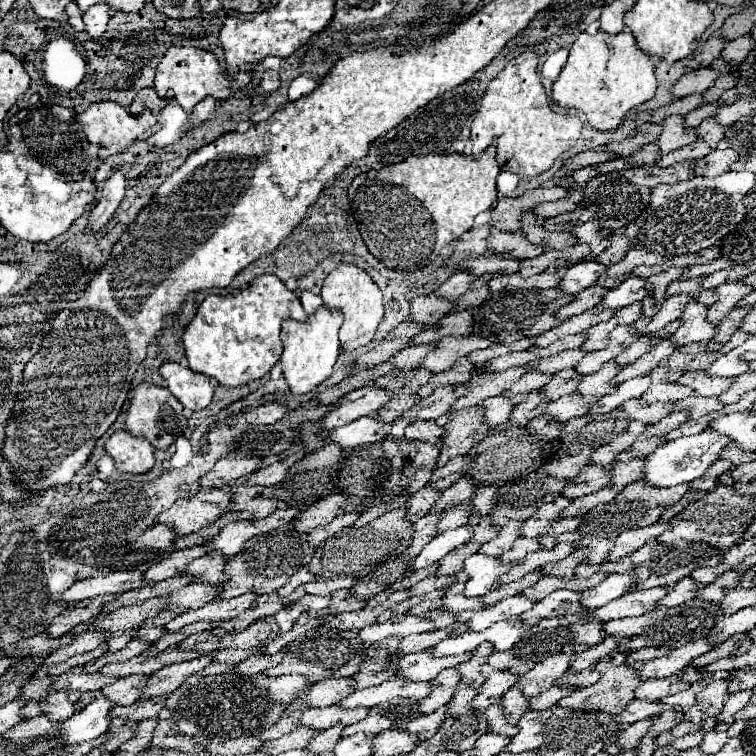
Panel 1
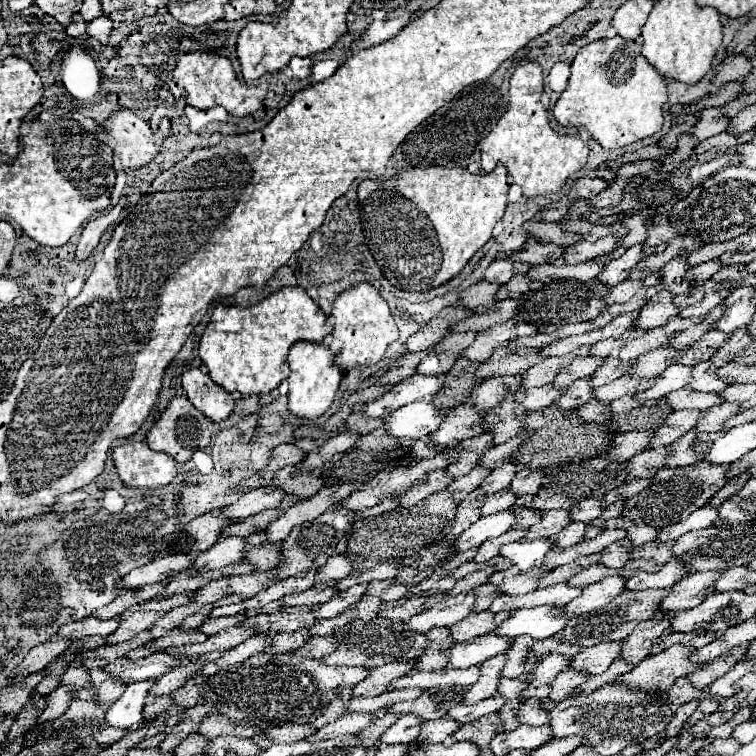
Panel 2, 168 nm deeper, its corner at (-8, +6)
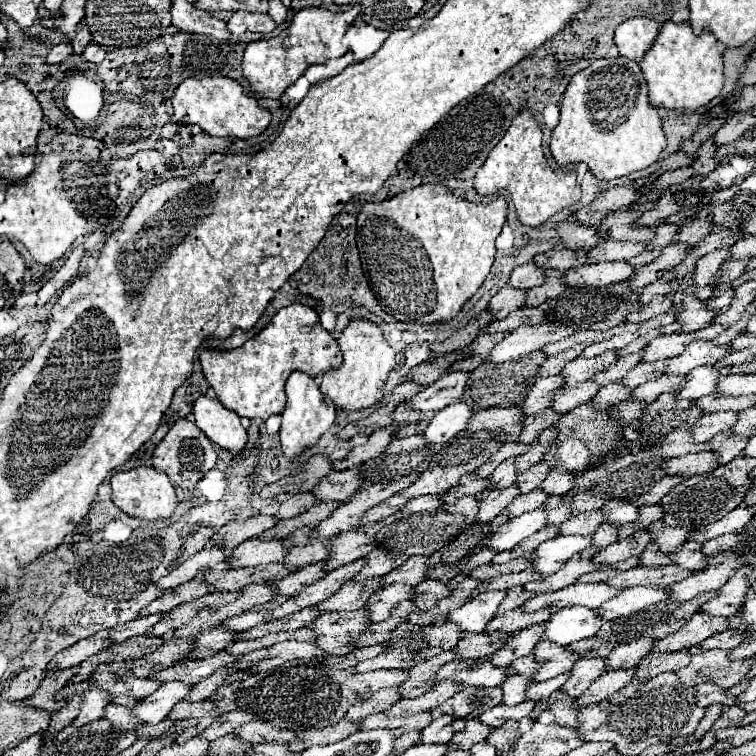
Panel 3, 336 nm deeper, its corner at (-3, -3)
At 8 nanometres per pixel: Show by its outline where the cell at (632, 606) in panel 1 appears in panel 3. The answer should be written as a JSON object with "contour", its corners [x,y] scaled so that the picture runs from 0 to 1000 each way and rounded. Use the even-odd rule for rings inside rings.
{"contour":[[[979,753],[963,769],[963,774],[950,782],[950,790],[929,803],[929,808],[942,811],[942,816],[947,816],[947,813],[958,813],[958,816],[976,813],[981,808],[984,798],[987,798],[992,776],[995,776],[995,769],[989,766],[989,758],[992,758],[992,753]]]}

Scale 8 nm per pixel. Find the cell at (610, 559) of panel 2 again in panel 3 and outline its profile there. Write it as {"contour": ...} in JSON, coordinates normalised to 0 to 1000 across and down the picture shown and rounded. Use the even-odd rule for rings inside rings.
{"contour":[[[860,718],[854,724],[854,729],[847,734],[847,742],[849,742],[849,747],[889,747],[892,745],[884,731],[876,731],[870,726],[868,718]]]}

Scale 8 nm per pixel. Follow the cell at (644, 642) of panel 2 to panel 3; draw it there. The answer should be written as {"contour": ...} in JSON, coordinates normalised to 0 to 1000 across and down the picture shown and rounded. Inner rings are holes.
{"contour":[[[921,811],[907,829],[881,840],[873,845],[873,853],[868,853],[868,864],[881,864],[881,861],[899,861],[910,858],[915,853],[923,853],[926,848],[937,845],[939,840],[955,837],[963,832],[963,819],[960,816],[942,816],[934,811]]]}

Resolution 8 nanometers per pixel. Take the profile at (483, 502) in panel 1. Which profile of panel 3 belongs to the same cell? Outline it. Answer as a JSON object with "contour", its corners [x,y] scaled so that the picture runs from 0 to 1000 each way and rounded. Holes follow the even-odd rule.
{"contour":[[[746,620],[730,622],[722,631],[714,647],[728,655],[742,655],[755,648],[762,639],[762,627]]]}

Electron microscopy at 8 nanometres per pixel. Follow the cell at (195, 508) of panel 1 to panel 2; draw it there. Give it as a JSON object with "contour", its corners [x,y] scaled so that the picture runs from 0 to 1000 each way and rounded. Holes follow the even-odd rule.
{"contour":[[[361,643],[337,646],[337,648],[324,651],[313,664],[290,672],[287,677],[306,685],[306,688],[321,688],[332,680],[340,680],[340,677],[351,675],[351,672],[366,672],[374,656],[377,653],[369,646],[361,646]]]}

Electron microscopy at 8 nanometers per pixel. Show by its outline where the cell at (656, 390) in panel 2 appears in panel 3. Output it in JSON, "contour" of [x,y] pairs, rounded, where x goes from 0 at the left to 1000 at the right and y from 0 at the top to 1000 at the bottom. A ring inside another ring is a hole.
{"contour":[[[931,483],[931,485],[921,485],[915,493],[907,496],[907,512],[902,512],[897,517],[897,525],[907,525],[907,528],[926,528],[931,522],[947,520],[947,509],[950,501],[958,499],[963,493],[958,493],[950,483]]]}

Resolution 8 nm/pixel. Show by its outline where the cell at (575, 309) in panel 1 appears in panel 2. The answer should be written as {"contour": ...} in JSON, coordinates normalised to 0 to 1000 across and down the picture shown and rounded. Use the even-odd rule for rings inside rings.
{"contour":[[[827,370],[827,373],[819,373],[816,378],[811,378],[806,384],[806,389],[800,392],[800,399],[829,399],[848,378],[851,378],[848,370]]]}

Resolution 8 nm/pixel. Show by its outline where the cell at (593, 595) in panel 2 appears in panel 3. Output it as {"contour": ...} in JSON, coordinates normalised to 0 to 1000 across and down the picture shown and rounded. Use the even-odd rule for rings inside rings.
{"contour":[[[833,776],[825,779],[815,792],[802,795],[794,803],[794,811],[799,811],[799,819],[817,819],[828,816],[833,811],[841,811],[857,800],[868,800],[873,795],[884,795],[884,776],[881,779],[868,779],[868,776]]]}

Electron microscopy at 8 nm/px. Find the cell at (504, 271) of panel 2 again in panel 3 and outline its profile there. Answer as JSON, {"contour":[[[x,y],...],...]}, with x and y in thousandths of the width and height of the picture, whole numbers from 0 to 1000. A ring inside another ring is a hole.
{"contour":[[[706,348],[688,351],[688,353],[683,353],[677,358],[672,377],[688,380],[688,382],[704,382],[704,380],[712,380],[712,377],[722,374],[722,364],[720,361],[722,361],[722,356],[706,351]]]}

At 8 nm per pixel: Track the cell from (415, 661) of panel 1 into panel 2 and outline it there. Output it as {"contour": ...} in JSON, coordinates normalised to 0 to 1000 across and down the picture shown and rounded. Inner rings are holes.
{"contour":[[[642,839],[610,852],[597,852],[597,857],[591,860],[594,881],[597,884],[628,881],[644,870],[663,865],[663,860],[671,860],[673,852],[676,852],[676,844],[663,844],[655,839]]]}

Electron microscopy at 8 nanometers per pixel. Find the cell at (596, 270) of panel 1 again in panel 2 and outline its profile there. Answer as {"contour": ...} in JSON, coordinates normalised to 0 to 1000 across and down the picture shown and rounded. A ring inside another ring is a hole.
{"contour":[[[835,325],[835,328],[829,328],[821,341],[813,341],[813,344],[808,344],[808,347],[803,347],[803,349],[798,352],[798,357],[792,360],[790,370],[798,373],[798,376],[803,376],[803,378],[813,378],[813,376],[819,376],[821,370],[827,370],[827,368],[832,365],[832,357],[851,341],[848,331],[851,331],[848,325]]]}

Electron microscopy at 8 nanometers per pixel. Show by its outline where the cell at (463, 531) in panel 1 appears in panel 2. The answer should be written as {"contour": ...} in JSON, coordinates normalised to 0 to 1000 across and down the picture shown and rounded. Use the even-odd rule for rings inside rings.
{"contour":[[[676,675],[657,677],[657,680],[649,680],[649,683],[639,683],[602,712],[599,728],[631,725],[636,717],[655,712],[655,709],[663,709],[665,704],[676,701],[679,690],[681,690],[681,685],[676,680]]]}

